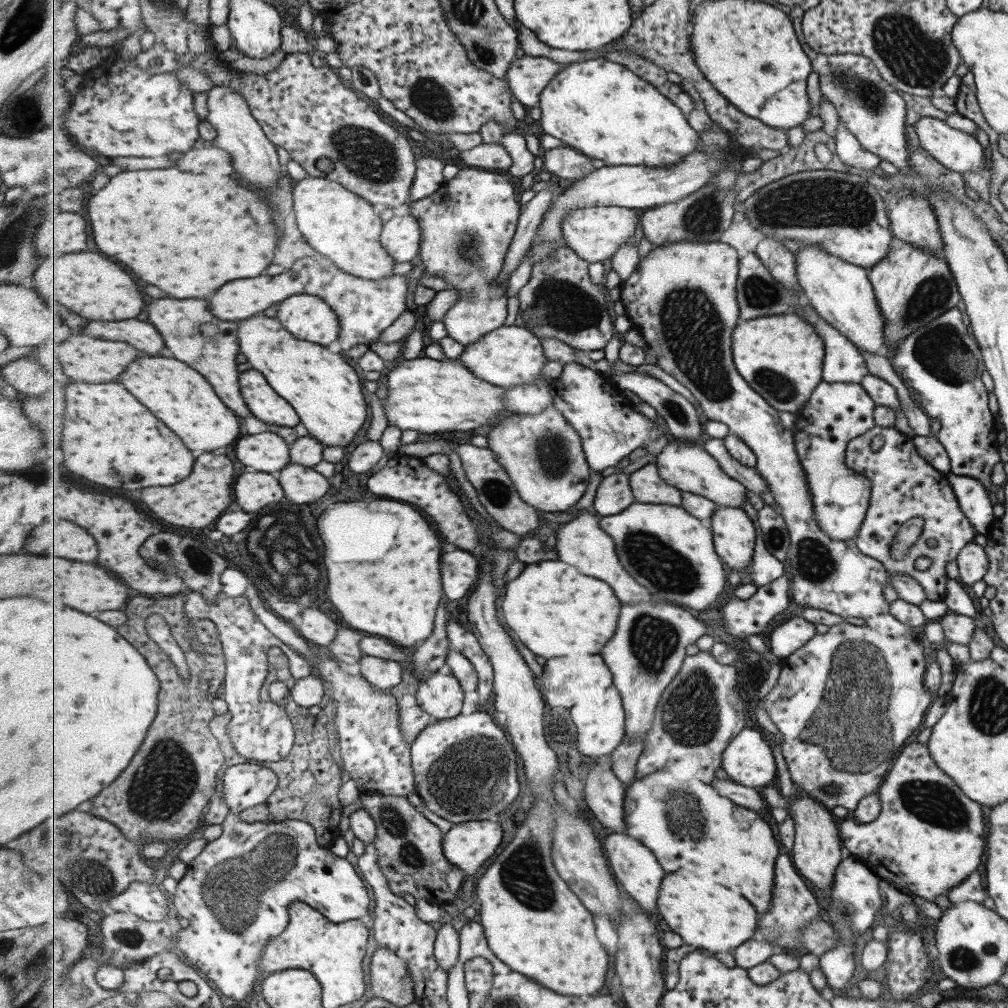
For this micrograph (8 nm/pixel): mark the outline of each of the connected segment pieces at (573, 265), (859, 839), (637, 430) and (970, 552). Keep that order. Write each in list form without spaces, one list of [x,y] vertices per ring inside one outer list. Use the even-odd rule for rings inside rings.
[[[564,246],[555,251],[551,260],[535,264],[530,282],[522,288],[520,313],[516,325],[530,329],[541,338],[558,338],[579,350],[603,350],[617,334],[607,306],[607,294],[591,282],[589,262]]]
[[[916,741],[911,742],[908,746],[905,746],[899,756],[895,757],[895,762],[891,764],[889,772],[883,778],[881,785],[878,786],[876,791],[879,802],[880,809],[879,814],[868,823],[855,822],[852,820],[843,820],[839,824],[839,838],[843,847],[849,851],[851,857],[858,858],[861,863],[870,868],[870,871],[874,873],[879,880],[888,882],[893,886],[897,886],[903,892],[909,895],[915,895],[921,897],[927,902],[933,902],[934,896],[939,896],[939,894],[945,895],[949,889],[952,889],[956,884],[959,884],[970,872],[981,870],[983,864],[983,848],[987,846],[986,839],[986,821],[985,821],[985,807],[976,803],[975,801],[967,798],[959,788],[940,770],[935,766],[934,760],[931,758],[929,752],[927,751],[927,744],[919,744]]]
[[[573,362],[562,368],[561,377],[552,380],[551,385],[554,407],[583,437],[586,459],[597,472],[617,466],[621,458],[629,456],[637,448],[645,448],[657,456],[670,443],[662,422],[633,411],[633,403],[623,389],[606,374]]]
[[[974,542],[966,544],[959,550],[955,557],[956,567],[958,568],[959,583],[971,585],[977,580],[981,580],[987,572],[987,555],[983,547]]]

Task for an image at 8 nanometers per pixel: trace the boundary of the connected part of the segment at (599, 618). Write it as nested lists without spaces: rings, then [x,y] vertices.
[[[542,560],[524,567],[519,578],[509,581],[503,614],[521,642],[539,656],[599,654],[617,630],[621,602],[615,590],[597,578],[585,576],[559,560]]]

